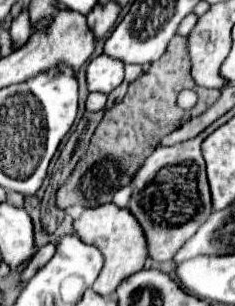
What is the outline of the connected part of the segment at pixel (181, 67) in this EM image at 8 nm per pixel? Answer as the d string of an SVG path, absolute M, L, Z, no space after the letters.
M173 37L169 41L169 47L165 55L151 63L149 71L129 83L127 95L121 103L117 103L113 109L109 109L99 127L95 129L89 149L85 157L79 159L75 165L71 177L57 189L57 207L67 209L71 205L81 207L95 207L109 203L113 193L127 185L137 169L143 165L143 161L153 153L153 149L159 145L161 137L175 131L179 125L189 121L191 117L201 115L207 107L213 105L213 101L219 97L219 91L215 89L203 89L193 87L193 91L199 95L199 101L195 107L183 111L177 105L177 95L183 89L191 89L191 63L185 47L185 37Z

